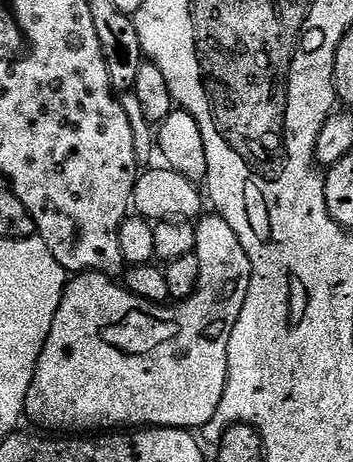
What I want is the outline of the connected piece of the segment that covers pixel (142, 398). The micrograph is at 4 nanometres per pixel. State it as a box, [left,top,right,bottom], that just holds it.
[24,211,250,435]

